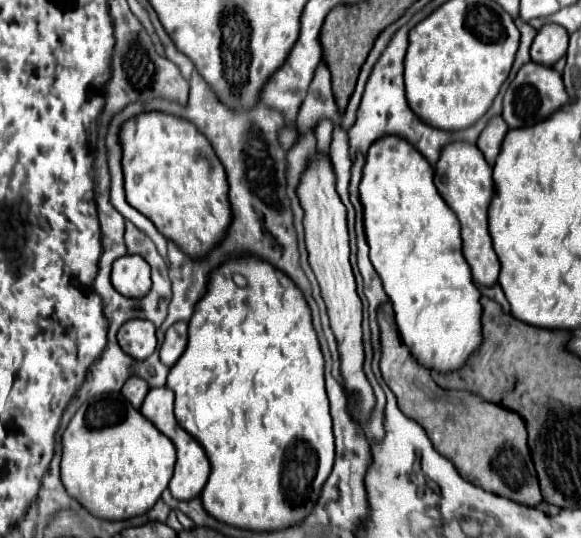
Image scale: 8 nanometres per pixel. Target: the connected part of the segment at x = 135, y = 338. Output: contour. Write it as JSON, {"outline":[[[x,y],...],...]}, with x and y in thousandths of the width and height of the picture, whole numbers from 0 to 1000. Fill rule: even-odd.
{"outline":[[[225,593],[225,597],[208,604],[208,612],[201,619],[201,634],[222,664],[246,671],[270,645],[267,604],[260,597],[250,597],[250,593]]]}

